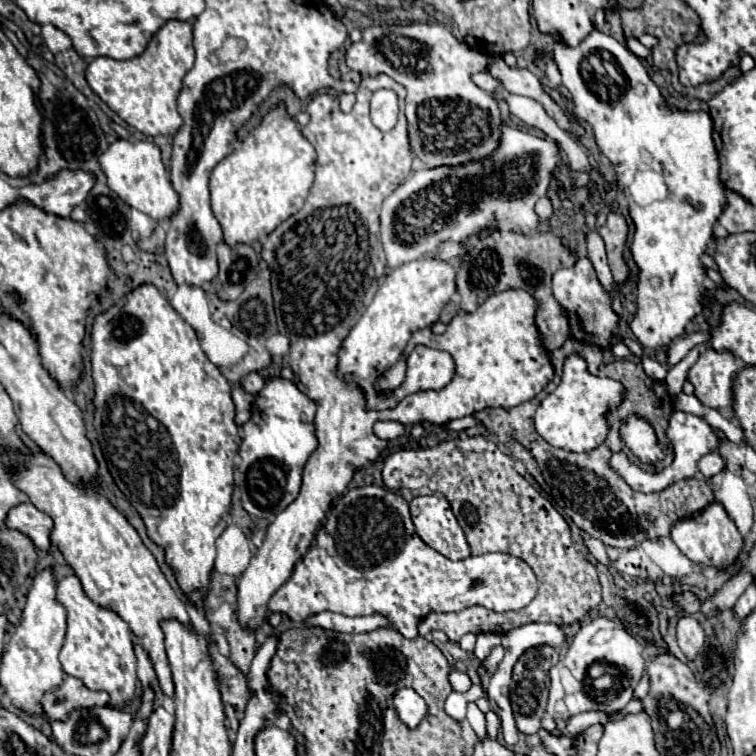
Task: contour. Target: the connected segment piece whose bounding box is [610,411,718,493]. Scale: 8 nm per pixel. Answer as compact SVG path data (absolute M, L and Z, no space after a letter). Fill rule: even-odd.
M682 411L672 413L668 429L666 429L666 437L668 437L668 441L672 445L672 451L674 451L674 459L672 459L672 463L666 469L662 469L658 473L644 473L644 469L640 469L638 465L634 465L624 451L612 453L612 457L610 457L610 469L616 471L626 481L626 485L632 487L634 491L654 493L654 491L662 491L662 489L666 489L666 487L682 481L682 479L690 479L698 471L698 467L696 467L698 459L702 455L718 449L718 439L714 437L712 427L704 419L700 419L696 415L690 415L690 413L682 413Z

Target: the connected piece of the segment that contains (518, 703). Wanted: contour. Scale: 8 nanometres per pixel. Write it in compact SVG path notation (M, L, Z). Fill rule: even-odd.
M542 645L542 647L530 647L530 651L526 651L514 665L514 677L512 677L514 681L510 687L510 701L512 701L516 725L526 735L532 735L542 727L540 719L546 711L546 695L548 695L548 685L550 685L548 671L556 663L558 663L558 651L554 647Z

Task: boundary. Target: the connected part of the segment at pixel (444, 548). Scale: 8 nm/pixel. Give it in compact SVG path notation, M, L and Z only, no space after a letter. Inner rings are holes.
M414 497L410 501L410 513L416 531L426 545L452 561L466 559L471 555L464 531L444 497Z

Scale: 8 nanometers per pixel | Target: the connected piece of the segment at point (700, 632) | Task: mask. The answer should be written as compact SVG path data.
M690 615L678 621L678 645L688 661L692 661L704 645L704 629Z

